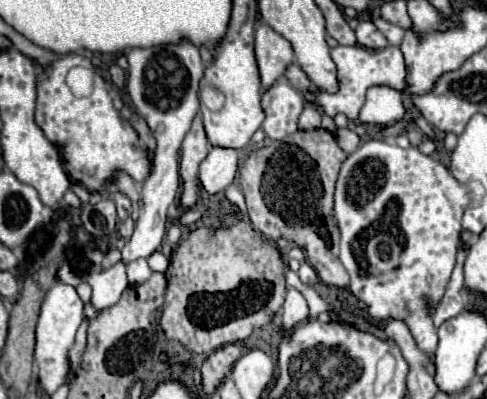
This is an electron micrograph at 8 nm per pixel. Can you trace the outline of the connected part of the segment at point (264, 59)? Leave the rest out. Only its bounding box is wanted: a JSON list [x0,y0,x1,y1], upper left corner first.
[255,22,295,88]

